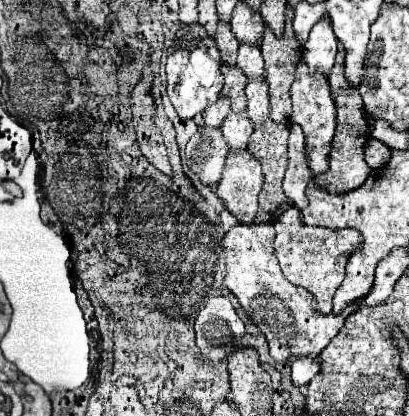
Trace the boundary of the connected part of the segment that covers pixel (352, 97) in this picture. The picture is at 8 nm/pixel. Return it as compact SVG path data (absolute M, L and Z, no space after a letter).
M339 44L337 58L335 58L335 66L331 68L327 78L329 78L329 86L331 86L331 96L333 96L335 106L337 106L337 130L335 130L335 136L333 136L333 142L331 142L329 170L325 174L315 176L313 180L317 182L317 186L325 188L331 194L343 194L343 192L359 188L365 182L365 178L369 176L371 168L363 160L363 150L365 150L365 144L369 140L369 124L367 124L367 118L365 118L367 114L363 110L359 90L357 88L353 90L343 76L343 46L341 44Z

